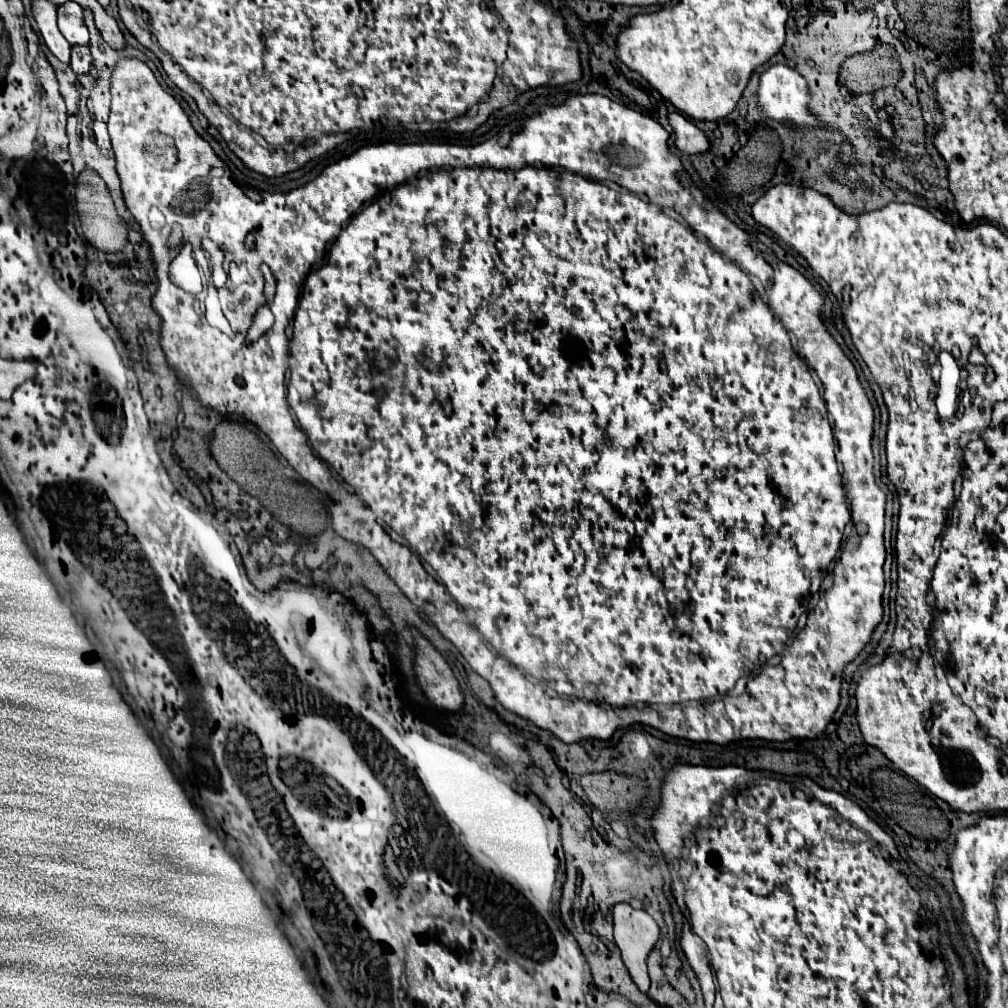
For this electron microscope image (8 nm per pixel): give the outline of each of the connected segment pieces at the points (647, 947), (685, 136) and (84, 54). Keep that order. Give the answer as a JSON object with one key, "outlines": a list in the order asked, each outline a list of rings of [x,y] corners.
{"outlines":[[[[616,904],[614,906],[614,940],[622,952],[622,960],[630,970],[632,980],[642,992],[650,988],[646,958],[654,944],[660,940],[660,928],[654,918],[640,906]]],[[[670,114],[668,116],[668,122],[676,134],[676,148],[680,152],[686,152],[686,154],[698,154],[698,152],[706,152],[710,146],[708,146],[708,140],[704,136],[702,130],[698,130],[688,118],[684,118],[682,114]]],[[[72,46],[72,58],[70,58],[70,68],[76,74],[86,74],[90,70],[92,56],[88,46]]]]}

